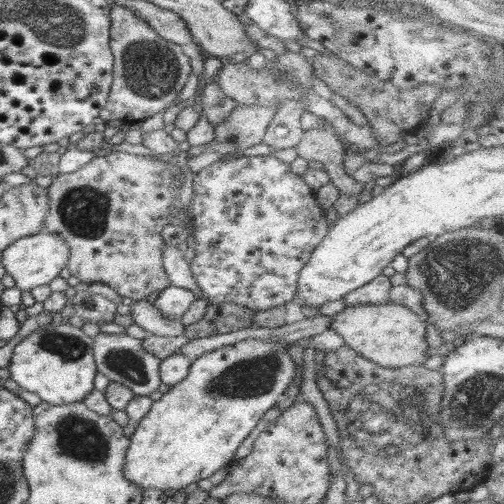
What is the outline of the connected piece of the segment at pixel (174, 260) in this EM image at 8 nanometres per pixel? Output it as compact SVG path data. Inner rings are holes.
M165 245L163 247L163 268L169 279L170 285L190 289L197 299L202 299L202 292L196 287L188 262L184 258L184 252L176 245Z

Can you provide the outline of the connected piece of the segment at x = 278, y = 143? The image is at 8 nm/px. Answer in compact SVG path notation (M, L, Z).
M286 100L266 125L262 143L266 143L272 151L295 147L302 138L300 116L303 113L302 103L296 100Z

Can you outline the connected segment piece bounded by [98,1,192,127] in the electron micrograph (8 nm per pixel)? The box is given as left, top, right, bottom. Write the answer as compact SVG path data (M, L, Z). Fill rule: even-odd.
M110 1L109 46L113 55L113 81L106 106L102 108L98 121L122 120L127 127L135 126L138 122L154 116L157 112L164 112L176 102L180 90L184 87L192 67L190 57L181 50L180 45L169 42L158 36L154 30L142 18L138 18L134 12L130 12L124 6L118 6Z

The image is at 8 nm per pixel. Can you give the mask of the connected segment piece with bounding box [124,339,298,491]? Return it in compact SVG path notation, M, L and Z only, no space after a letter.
M246 339L240 340L234 345L226 345L222 348L212 350L209 353L204 353L201 357L198 357L191 365L189 374L178 384L173 385L169 392L162 395L160 400L153 401L150 410L139 420L138 426L130 438L130 446L126 450L126 462L124 464L124 477L126 479L138 483L143 489L156 488L162 491L170 488L174 490L184 489L192 482L198 482L202 478L208 478L212 476L220 468L231 464L236 456L236 450L242 441L254 430L254 426L258 424L262 414L266 414L267 410L270 410L274 405L278 403L278 396L284 394L286 389L294 382L296 376L296 370L298 366L292 359L292 356L288 354L288 343L282 341L276 341L268 339L268 341L258 339Z

